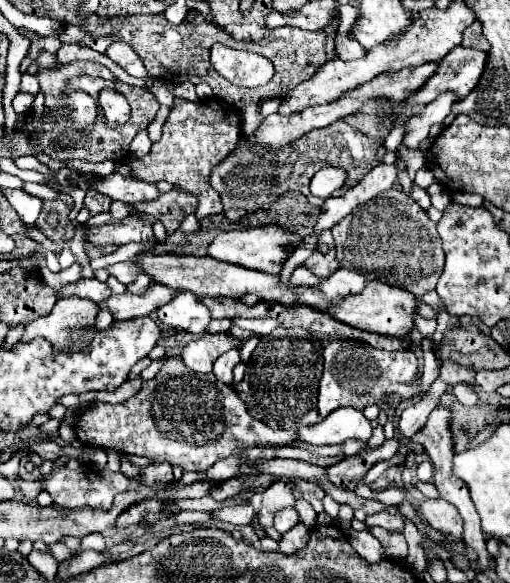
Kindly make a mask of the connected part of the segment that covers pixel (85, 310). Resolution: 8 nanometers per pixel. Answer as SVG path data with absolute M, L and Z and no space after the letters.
M65 297L61 301L55 303L53 311L45 317L39 317L37 321L29 323L25 329L25 335L21 337L21 341L31 341L33 337L45 337L47 341L53 343L55 349L61 351L81 351L87 347L87 343L93 339L93 335L97 333L93 323L95 323L95 315L97 315L97 303L95 301L85 301L81 297Z

